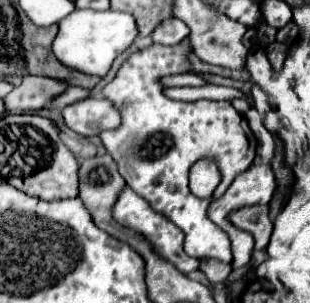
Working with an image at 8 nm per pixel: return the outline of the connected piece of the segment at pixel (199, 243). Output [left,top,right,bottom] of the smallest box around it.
[99,39,257,263]

